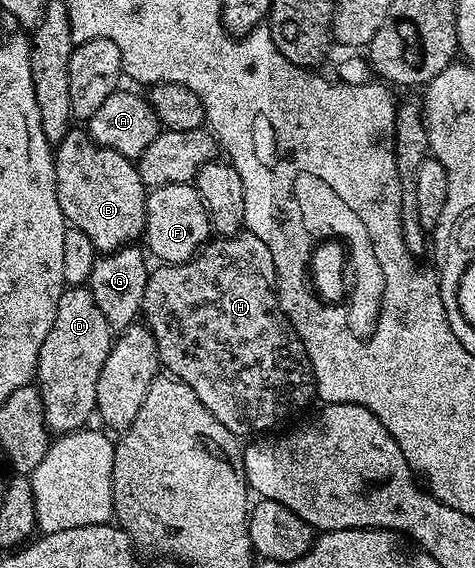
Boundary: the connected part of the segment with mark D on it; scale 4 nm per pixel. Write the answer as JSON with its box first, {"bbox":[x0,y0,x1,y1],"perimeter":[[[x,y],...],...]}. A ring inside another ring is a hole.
{"bbox":[36,286,112,436],"perimeter":[[[89,286],[65,288],[56,309],[56,321],[40,345],[36,386],[44,405],[44,421],[55,436],[85,428],[96,411],[96,381],[110,352],[112,332]]]}

